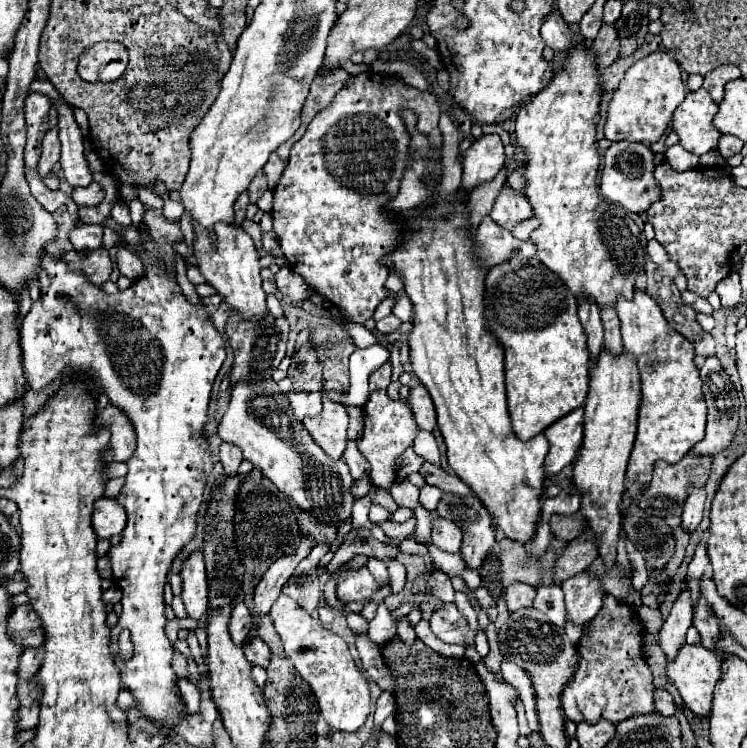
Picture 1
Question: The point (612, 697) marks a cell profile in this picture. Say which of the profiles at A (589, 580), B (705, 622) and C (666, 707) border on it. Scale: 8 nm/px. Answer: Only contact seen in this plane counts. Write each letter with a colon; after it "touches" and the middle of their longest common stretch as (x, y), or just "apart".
A: touches (598, 610)
B: apart
C: touches (653, 699)

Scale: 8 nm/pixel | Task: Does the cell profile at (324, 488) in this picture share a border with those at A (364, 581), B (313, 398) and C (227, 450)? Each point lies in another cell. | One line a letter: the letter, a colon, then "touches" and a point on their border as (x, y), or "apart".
A: apart
B: touches (293, 409)
C: touches (236, 445)

